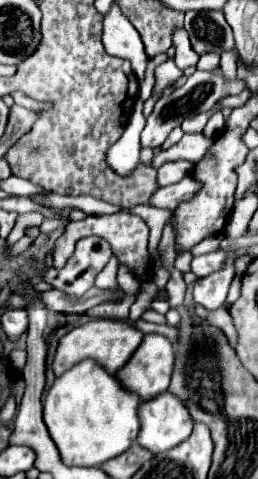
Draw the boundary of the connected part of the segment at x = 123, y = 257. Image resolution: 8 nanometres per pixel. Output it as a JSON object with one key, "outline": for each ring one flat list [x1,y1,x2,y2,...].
{"outline":[[120,211,116,215,90,215,86,217,84,221,70,221,66,225,66,231,64,235,56,241,56,247,54,247,54,267,64,267,66,259,72,255,72,249,74,249,74,243,82,237,88,237,88,235,100,235,104,237,110,245,112,245,112,251,118,255,120,263,126,263,138,277,146,275,148,273,148,263,150,263,150,257,148,257,148,225,142,221,142,217,138,215,130,215,126,211]]}

